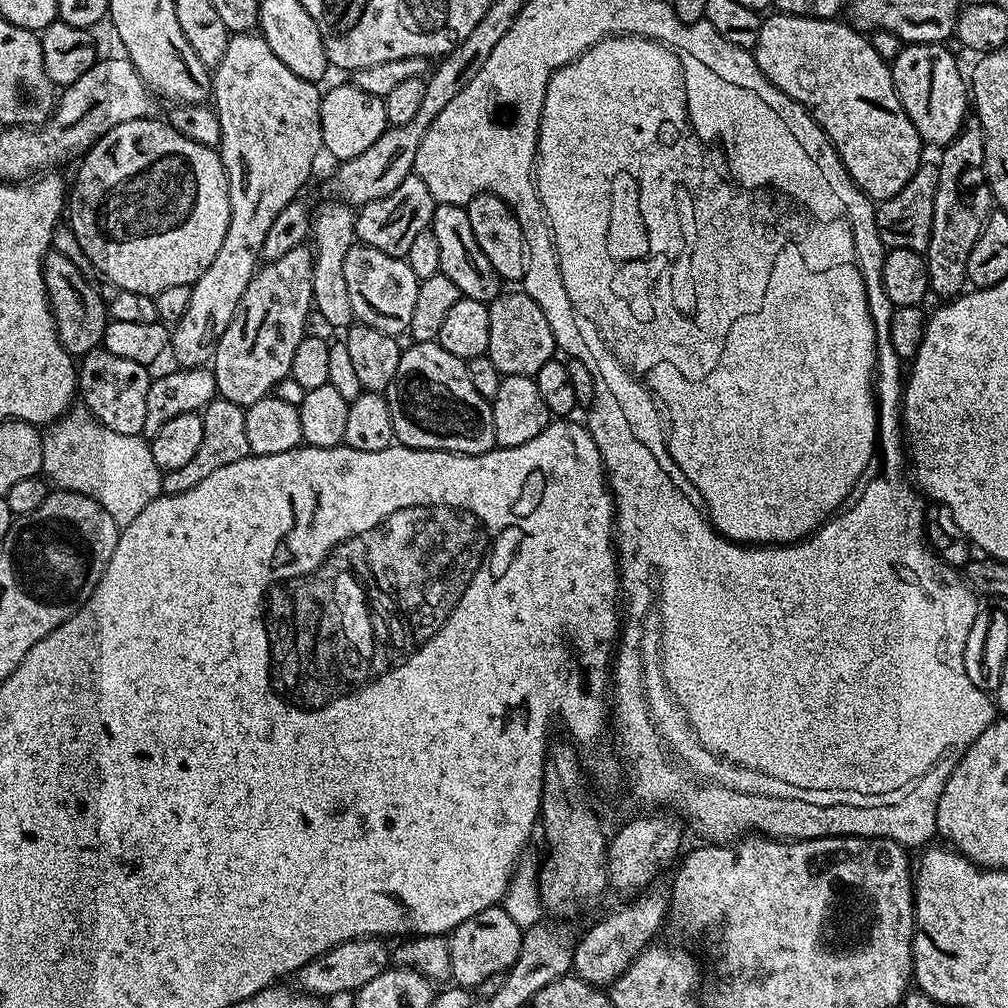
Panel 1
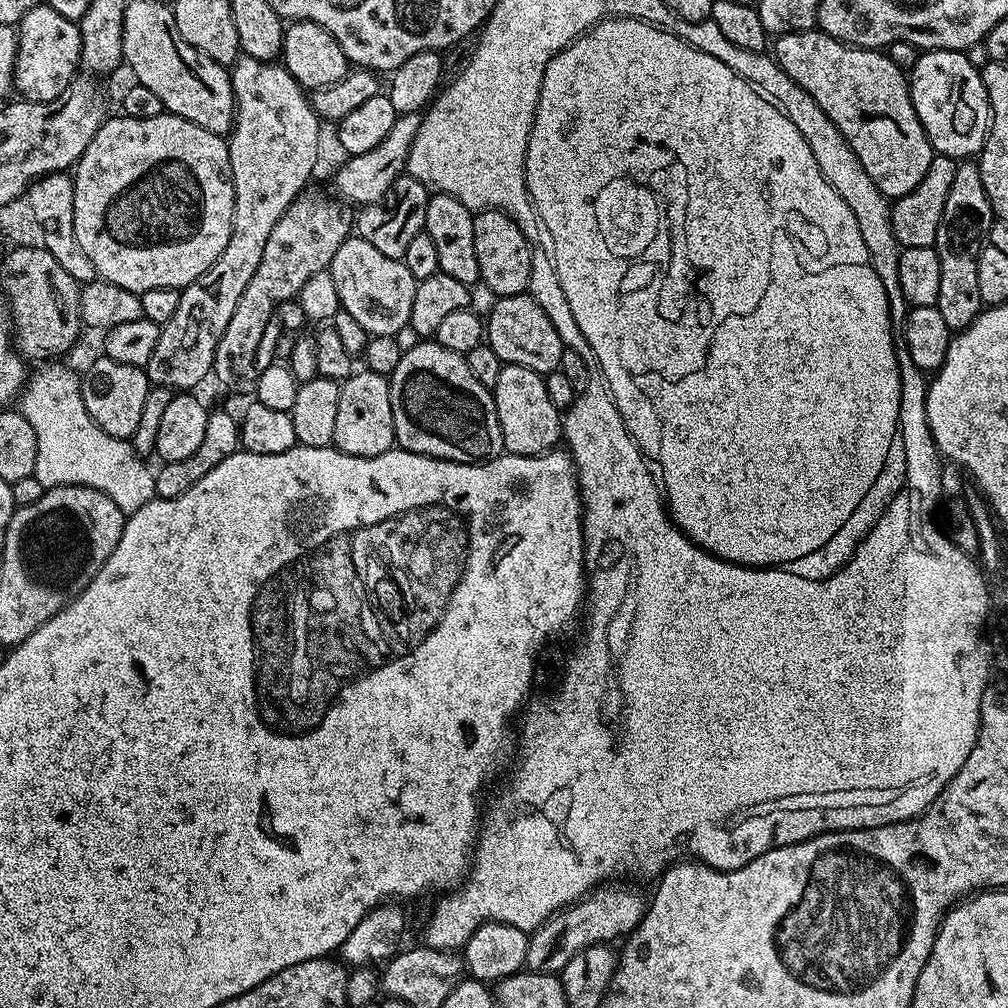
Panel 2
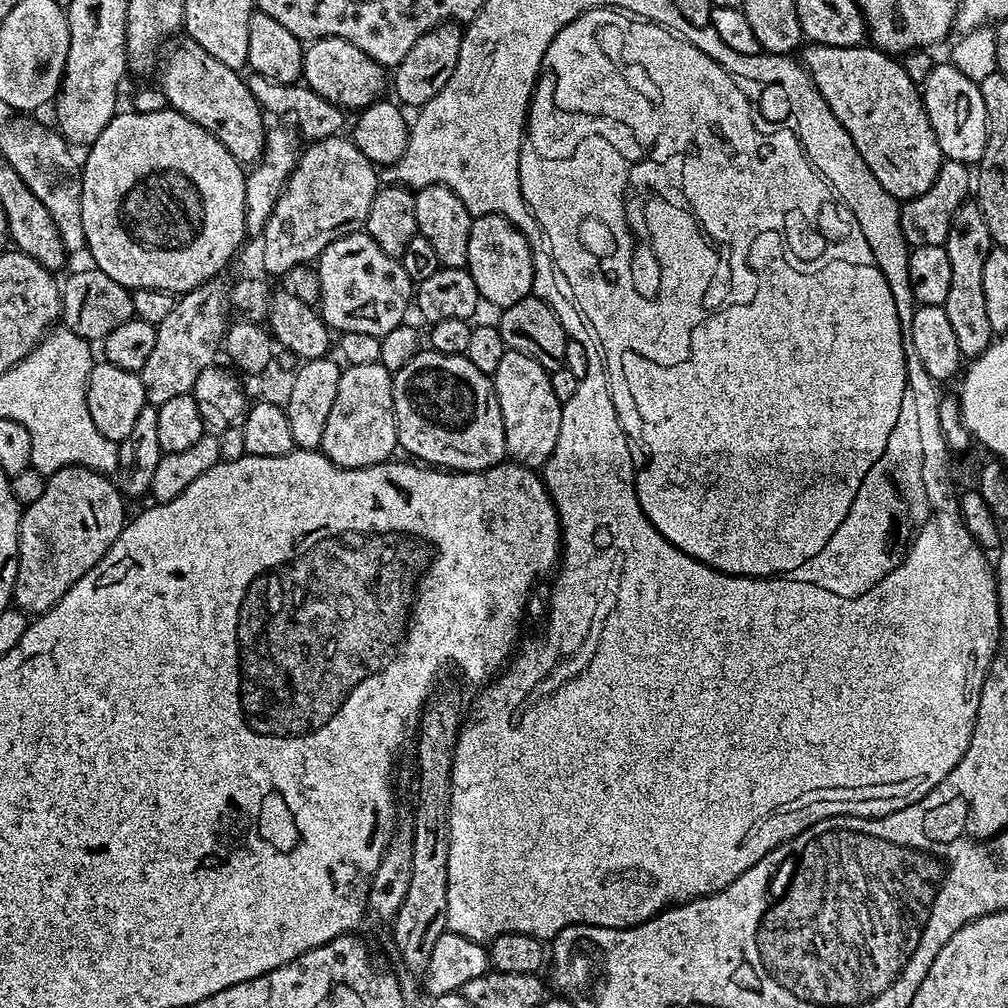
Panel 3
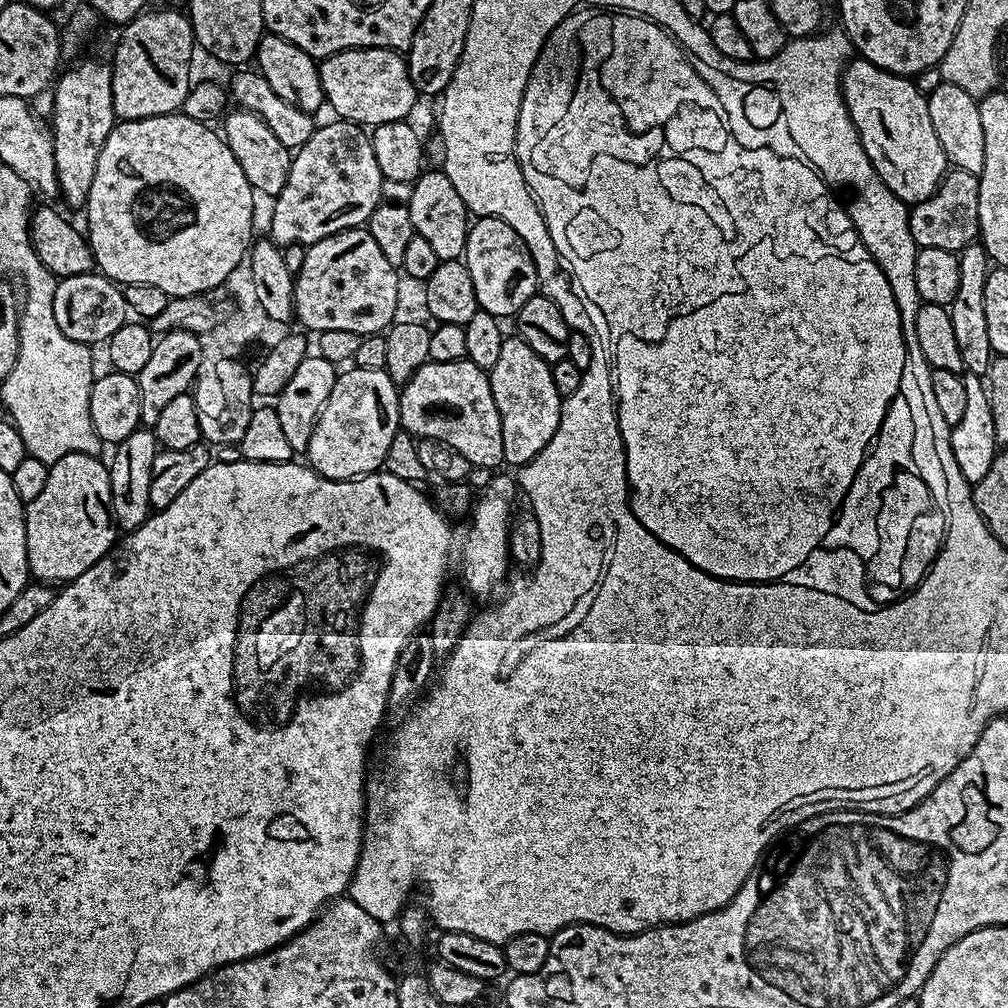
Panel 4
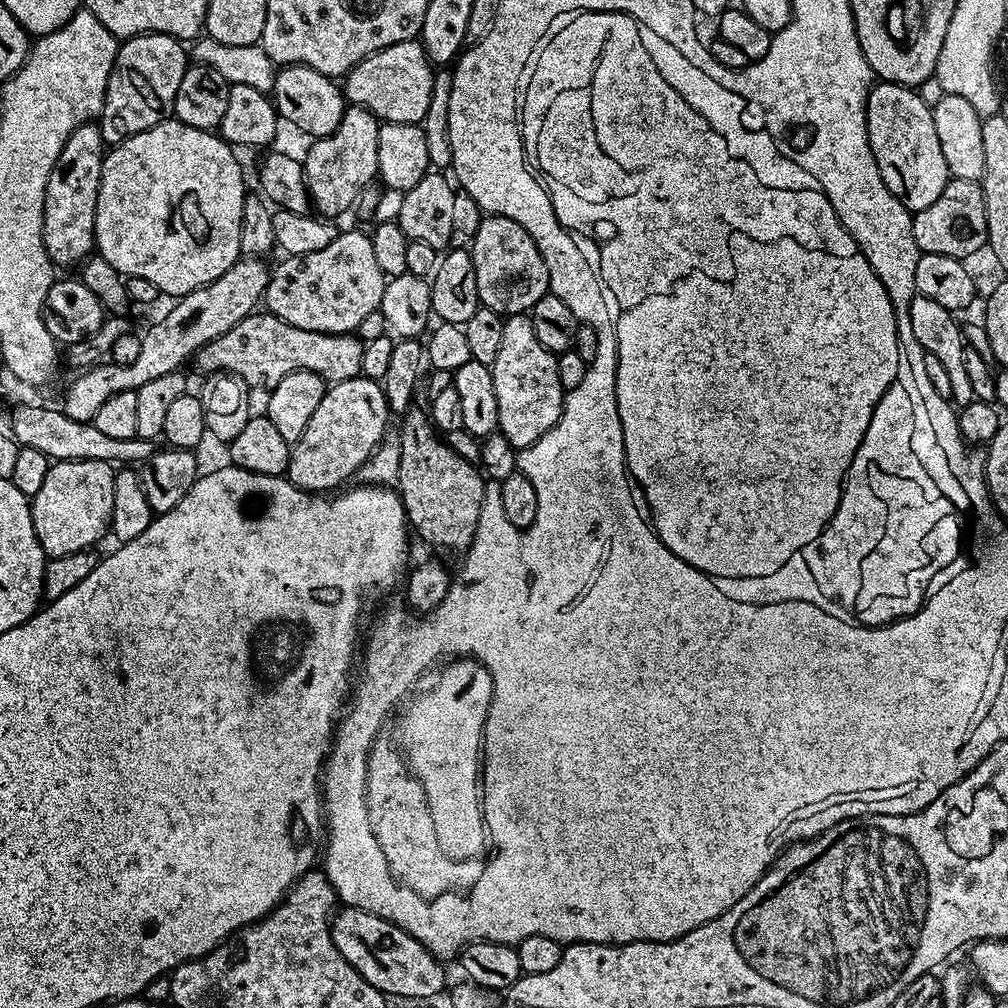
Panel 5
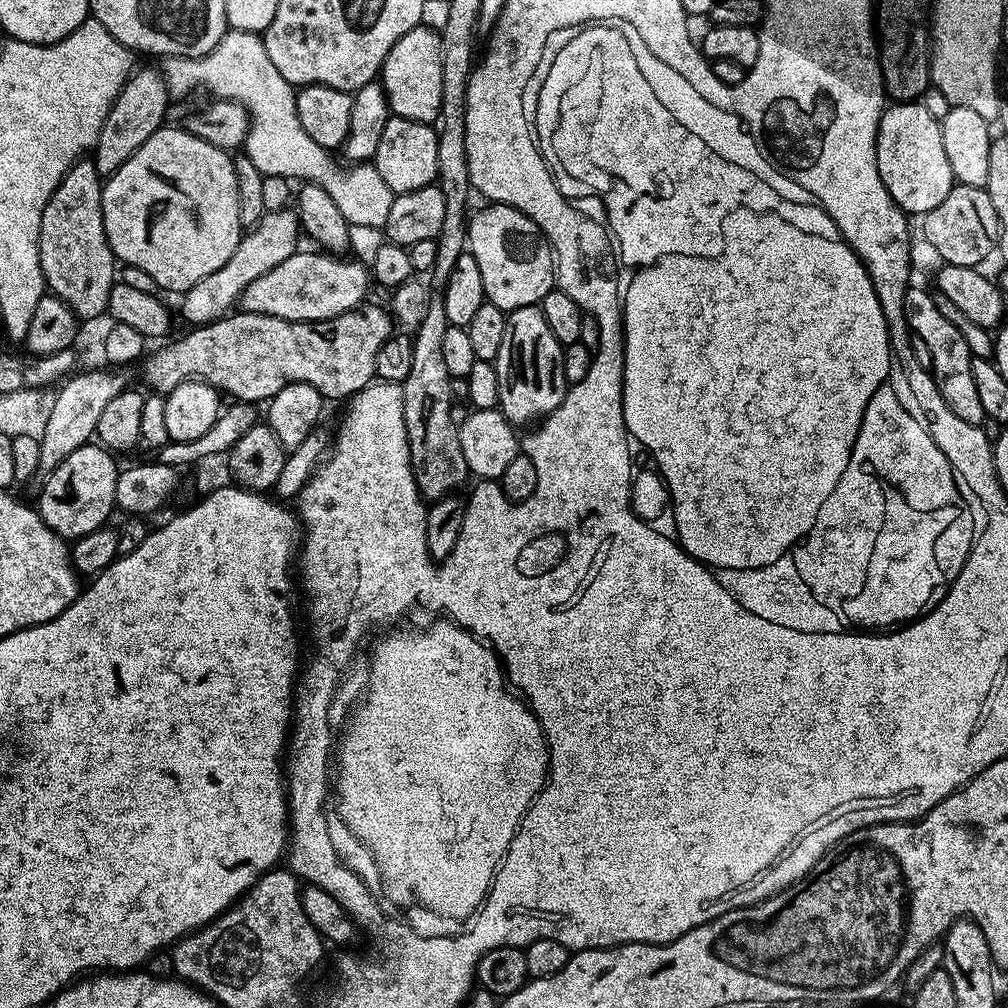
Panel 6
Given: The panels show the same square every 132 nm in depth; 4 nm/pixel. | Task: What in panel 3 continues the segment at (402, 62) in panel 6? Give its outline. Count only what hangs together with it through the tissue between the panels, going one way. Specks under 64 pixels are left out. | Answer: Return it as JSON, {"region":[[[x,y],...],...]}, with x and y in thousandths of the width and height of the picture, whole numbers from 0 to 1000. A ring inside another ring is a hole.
{"region":[[[319,38],[309,41],[302,50],[301,82],[311,87],[319,97],[331,101],[342,109],[356,109],[366,105],[382,94],[382,68],[367,54],[355,50],[351,42],[339,38]]]}

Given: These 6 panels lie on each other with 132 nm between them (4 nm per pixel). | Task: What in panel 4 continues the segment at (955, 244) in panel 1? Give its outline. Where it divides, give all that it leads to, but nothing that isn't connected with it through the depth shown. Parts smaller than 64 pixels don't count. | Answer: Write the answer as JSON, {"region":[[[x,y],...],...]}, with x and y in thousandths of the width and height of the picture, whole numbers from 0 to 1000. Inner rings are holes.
{"region":[[[969,240],[950,251],[950,288],[939,303],[942,319],[946,322],[946,335],[950,339],[950,352],[954,354],[956,369],[979,374],[986,350],[982,343],[982,330],[978,324],[978,276],[982,269],[980,250]]]}

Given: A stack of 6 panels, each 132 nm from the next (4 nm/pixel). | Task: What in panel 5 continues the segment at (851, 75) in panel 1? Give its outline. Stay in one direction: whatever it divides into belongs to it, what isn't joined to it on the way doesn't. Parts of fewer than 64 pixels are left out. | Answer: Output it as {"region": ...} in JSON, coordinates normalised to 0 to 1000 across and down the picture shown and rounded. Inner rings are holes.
{"region":[[[866,82],[865,88],[861,91],[859,129],[867,161],[871,161],[875,181],[879,181],[883,192],[887,192],[887,196],[896,200],[906,212],[919,208],[919,204],[923,204],[923,200],[927,200],[927,196],[935,192],[942,176],[938,157],[935,157],[935,145],[931,145],[931,133],[927,130],[925,109],[919,105],[919,101],[915,101],[912,90],[895,83]]]}

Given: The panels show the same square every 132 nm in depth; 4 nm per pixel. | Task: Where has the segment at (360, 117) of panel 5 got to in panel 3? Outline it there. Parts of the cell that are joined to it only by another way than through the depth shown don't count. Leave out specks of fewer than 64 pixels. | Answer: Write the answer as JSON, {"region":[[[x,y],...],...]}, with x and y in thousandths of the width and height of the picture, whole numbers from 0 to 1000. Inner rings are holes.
{"region":[[[338,133],[336,135],[328,135],[327,137],[319,137],[318,139],[311,139],[299,150],[295,161],[294,168],[288,173],[288,177],[282,182],[280,192],[276,196],[276,200],[272,204],[272,208],[268,212],[268,216],[264,220],[261,228],[261,259],[263,261],[263,268],[267,275],[278,274],[278,276],[285,275],[288,268],[297,262],[309,263],[311,259],[317,255],[319,248],[323,248],[323,244],[327,244],[327,240],[331,240],[335,236],[345,234],[349,230],[356,230],[361,226],[361,221],[365,215],[367,208],[367,200],[371,200],[371,192],[375,186],[375,167],[374,164],[367,161],[367,157],[363,157],[363,153],[359,153],[359,149],[355,149],[355,145],[344,134]]]}

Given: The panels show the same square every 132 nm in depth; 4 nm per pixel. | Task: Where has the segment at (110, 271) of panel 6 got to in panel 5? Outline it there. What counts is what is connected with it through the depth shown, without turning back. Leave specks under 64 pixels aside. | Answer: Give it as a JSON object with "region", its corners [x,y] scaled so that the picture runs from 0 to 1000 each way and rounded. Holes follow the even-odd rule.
{"region":[[[98,122],[77,123],[69,137],[65,137],[62,153],[58,153],[54,161],[54,169],[50,169],[44,197],[44,243],[53,263],[79,264],[92,253],[95,241],[95,201],[104,154],[105,144]]]}

